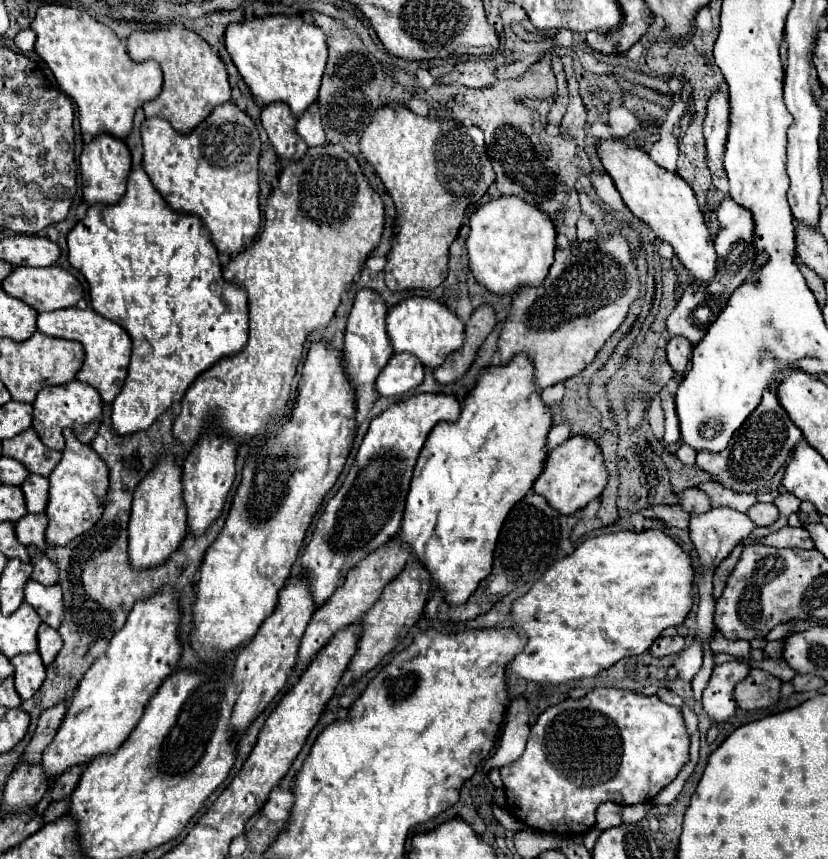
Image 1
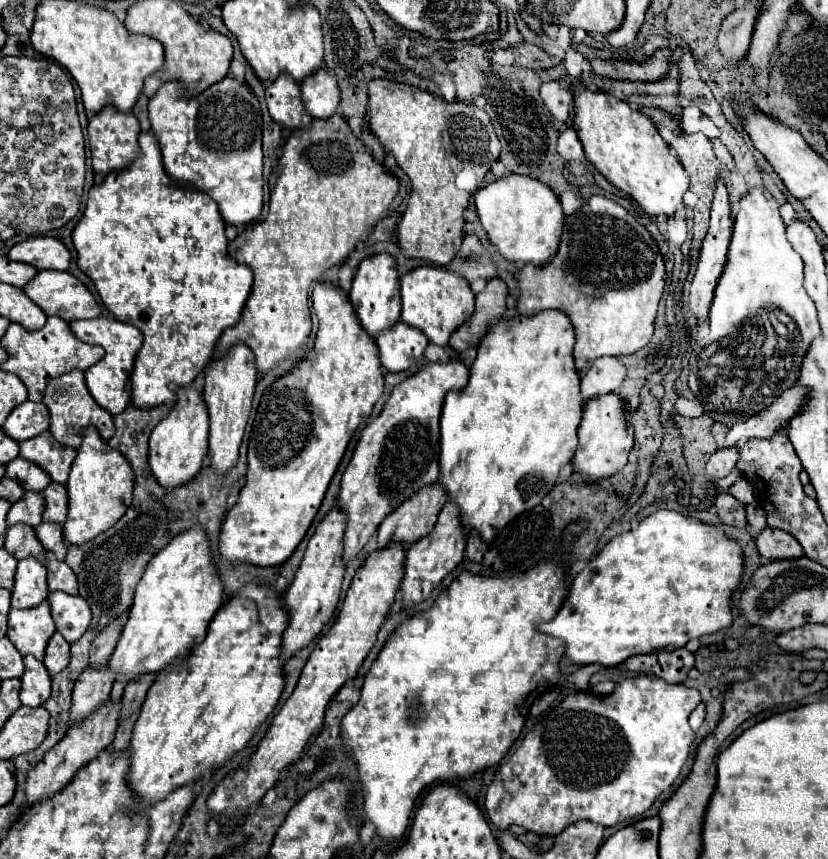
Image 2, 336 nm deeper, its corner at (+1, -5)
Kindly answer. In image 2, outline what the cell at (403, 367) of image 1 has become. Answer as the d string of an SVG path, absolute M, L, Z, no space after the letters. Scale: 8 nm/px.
M397 321L395 327L385 329L375 337L381 353L381 365L387 371L403 371L409 365L417 363L423 357L425 347L429 345L427 337L419 333L417 329L411 329L411 325L403 325L403 321Z

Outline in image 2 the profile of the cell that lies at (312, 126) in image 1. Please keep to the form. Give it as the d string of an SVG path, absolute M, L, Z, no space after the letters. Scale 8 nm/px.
M321 67L315 71L301 83L301 91L303 103L311 117L327 119L335 113L339 105L339 85L335 81L335 75L331 75L331 69Z

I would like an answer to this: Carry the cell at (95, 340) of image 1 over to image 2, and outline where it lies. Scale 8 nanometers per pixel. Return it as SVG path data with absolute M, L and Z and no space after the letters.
M107 317L73 321L71 329L81 341L91 345L101 345L105 349L105 357L85 371L85 381L93 399L111 415L119 415L131 401L131 369L135 355L143 343L141 331L129 323L121 323L117 319L107 319Z

